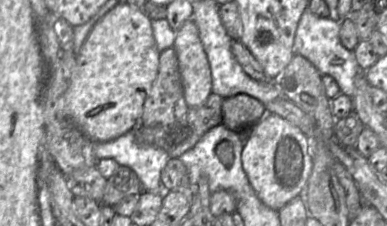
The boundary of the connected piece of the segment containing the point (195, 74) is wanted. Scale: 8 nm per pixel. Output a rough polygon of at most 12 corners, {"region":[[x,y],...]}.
{"region":[[193,18],[176,31],[189,108],[212,93],[211,69]]}

